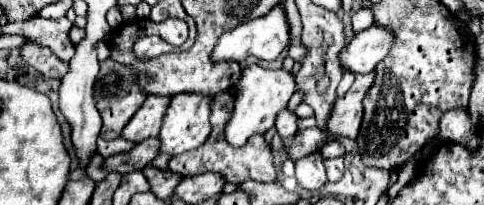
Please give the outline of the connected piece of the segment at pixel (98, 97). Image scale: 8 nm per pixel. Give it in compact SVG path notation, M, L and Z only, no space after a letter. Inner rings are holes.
M111 58L103 60L101 72L95 82L95 102L97 102L97 110L103 118L103 128L101 128L99 136L108 141L121 136L123 126L127 126L127 122L139 110L139 106L143 104L145 98L147 98L147 94L143 94L143 90L139 90L139 86L135 86L135 70L131 70L131 66L119 64Z

